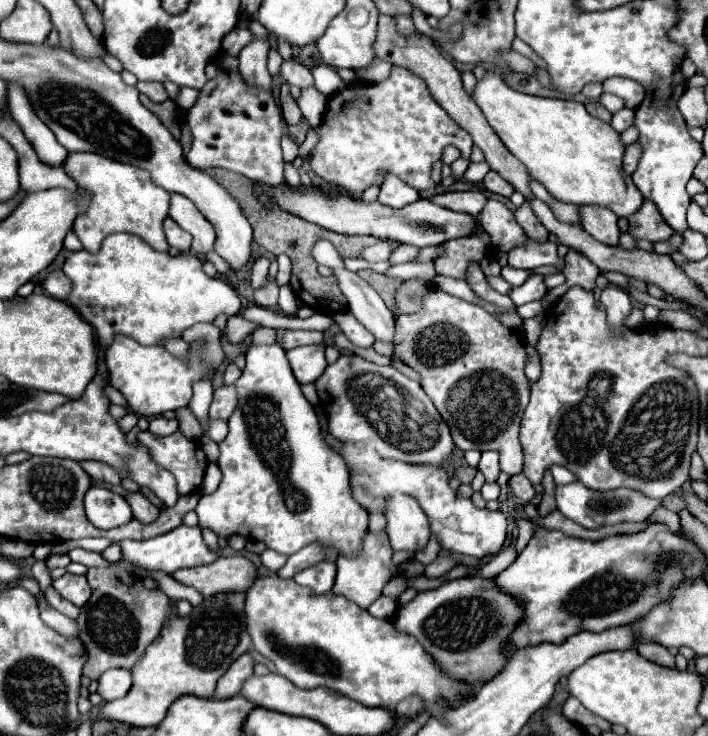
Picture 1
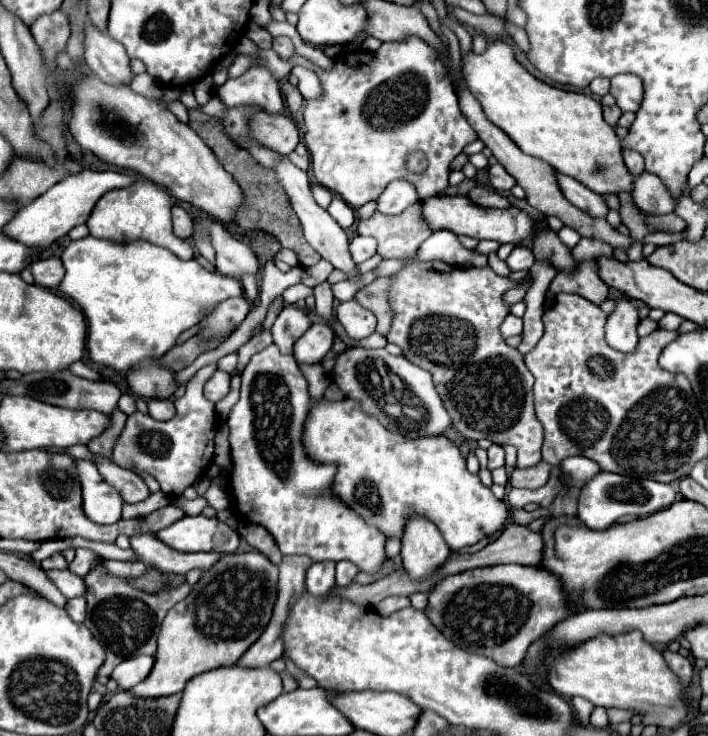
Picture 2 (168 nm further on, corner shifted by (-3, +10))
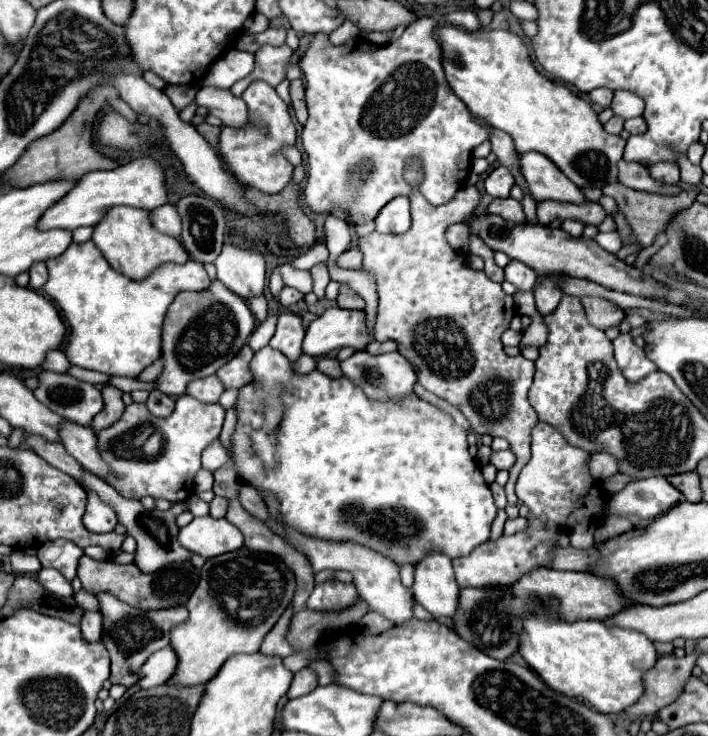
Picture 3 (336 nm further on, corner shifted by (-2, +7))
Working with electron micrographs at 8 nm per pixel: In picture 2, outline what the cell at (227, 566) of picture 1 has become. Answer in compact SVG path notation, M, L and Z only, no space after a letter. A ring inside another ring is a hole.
M153 532L133 536L131 550L145 566L153 566L169 574L187 574L193 568L209 570L221 558L221 554L215 552L177 552L171 546L165 546L165 542L161 542Z

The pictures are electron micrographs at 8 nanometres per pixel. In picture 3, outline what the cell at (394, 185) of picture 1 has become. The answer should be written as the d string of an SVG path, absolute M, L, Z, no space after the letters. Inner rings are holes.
M400 195L388 201L376 215L376 231L380 233L404 233L410 227L410 203L408 197Z

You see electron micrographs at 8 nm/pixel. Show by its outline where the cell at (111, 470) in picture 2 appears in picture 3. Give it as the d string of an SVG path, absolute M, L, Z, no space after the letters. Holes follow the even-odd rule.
M66 421L60 427L60 437L62 445L66 451L90 473L94 473L100 479L106 479L110 475L110 467L104 463L104 459L98 453L96 447L96 435L92 433L90 427L82 427L76 423Z

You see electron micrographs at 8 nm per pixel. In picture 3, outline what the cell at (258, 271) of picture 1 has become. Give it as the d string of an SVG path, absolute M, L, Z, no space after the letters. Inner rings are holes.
M112 377L110 381L114 387L120 387L122 391L130 393L135 390L153 391L156 389L154 382L141 382L138 379L130 379L130 377Z

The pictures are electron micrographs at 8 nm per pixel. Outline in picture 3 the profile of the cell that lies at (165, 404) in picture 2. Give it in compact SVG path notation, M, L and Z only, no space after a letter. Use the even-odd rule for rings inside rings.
M154 391L154 393L150 393L146 407L156 417L168 417L174 411L174 397L160 393L160 391Z

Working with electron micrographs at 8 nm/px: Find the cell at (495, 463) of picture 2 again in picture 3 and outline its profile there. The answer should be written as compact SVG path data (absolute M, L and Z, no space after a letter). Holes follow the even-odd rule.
M492 451L490 463L496 469L510 469L514 465L514 453L512 451Z

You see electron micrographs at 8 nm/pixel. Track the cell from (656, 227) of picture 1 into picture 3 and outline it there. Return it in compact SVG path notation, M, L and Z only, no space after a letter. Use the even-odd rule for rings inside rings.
M658 163L658 165L650 165L648 167L650 177L656 181L662 181L666 185L676 185L680 183L680 169L674 163Z

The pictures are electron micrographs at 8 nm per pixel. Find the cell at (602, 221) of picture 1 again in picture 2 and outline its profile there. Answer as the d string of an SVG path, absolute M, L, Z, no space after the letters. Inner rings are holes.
M555 172L555 178L557 178L559 188L563 190L565 198L567 198L573 206L577 206L579 210L583 210L583 212L587 212L587 214L591 214L591 216L595 216L595 218L605 218L605 216L607 216L607 210L609 210L609 208L607 208L605 200L603 200L599 194L595 194L593 190L589 190L589 188L583 186L581 182L573 180L571 176L563 176L563 174Z

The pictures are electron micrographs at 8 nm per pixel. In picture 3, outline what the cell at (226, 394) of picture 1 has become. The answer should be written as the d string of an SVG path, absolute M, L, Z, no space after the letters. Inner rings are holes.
M208 375L202 379L194 379L188 389L188 395L192 395L194 399L202 401L202 403L218 403L220 395L224 393L224 385L218 381L216 375Z

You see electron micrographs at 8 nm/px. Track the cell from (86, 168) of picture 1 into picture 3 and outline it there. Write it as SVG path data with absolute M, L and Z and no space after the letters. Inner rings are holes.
M132 207L108 209L108 213L104 215L104 221L100 221L94 227L92 241L114 269L118 269L120 273L124 273L132 279L146 277L160 263L168 263L168 261L170 263L186 263L190 259L184 245L178 239L168 237L152 227L150 211L146 211L146 209L132 209Z

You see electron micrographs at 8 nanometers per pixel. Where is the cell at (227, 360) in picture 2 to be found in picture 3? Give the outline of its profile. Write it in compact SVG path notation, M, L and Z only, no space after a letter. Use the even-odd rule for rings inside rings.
M244 345L240 349L240 353L232 361L228 361L226 365L222 365L222 369L216 373L220 377L220 381L226 387L236 387L236 389L248 385L250 377L252 377L250 371L248 371L248 363L250 363L252 355L254 355L254 351L248 345Z

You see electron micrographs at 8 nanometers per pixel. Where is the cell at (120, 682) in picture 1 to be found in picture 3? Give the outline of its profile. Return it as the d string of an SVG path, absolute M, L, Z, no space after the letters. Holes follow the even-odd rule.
M164 647L152 653L140 667L140 671L136 673L136 685L140 689L152 689L164 685L164 681L172 677L172 669L176 669L176 657L172 653L172 647Z

